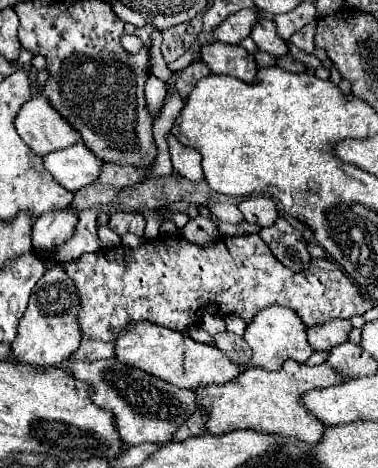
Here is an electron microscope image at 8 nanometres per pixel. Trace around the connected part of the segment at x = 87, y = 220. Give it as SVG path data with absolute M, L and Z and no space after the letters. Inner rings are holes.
M96 208L90 210L80 210L78 214L78 222L74 228L74 234L68 242L64 242L64 246L60 246L56 250L56 260L58 262L74 262L78 260L82 254L88 252L96 252L100 250L100 242L96 236Z

